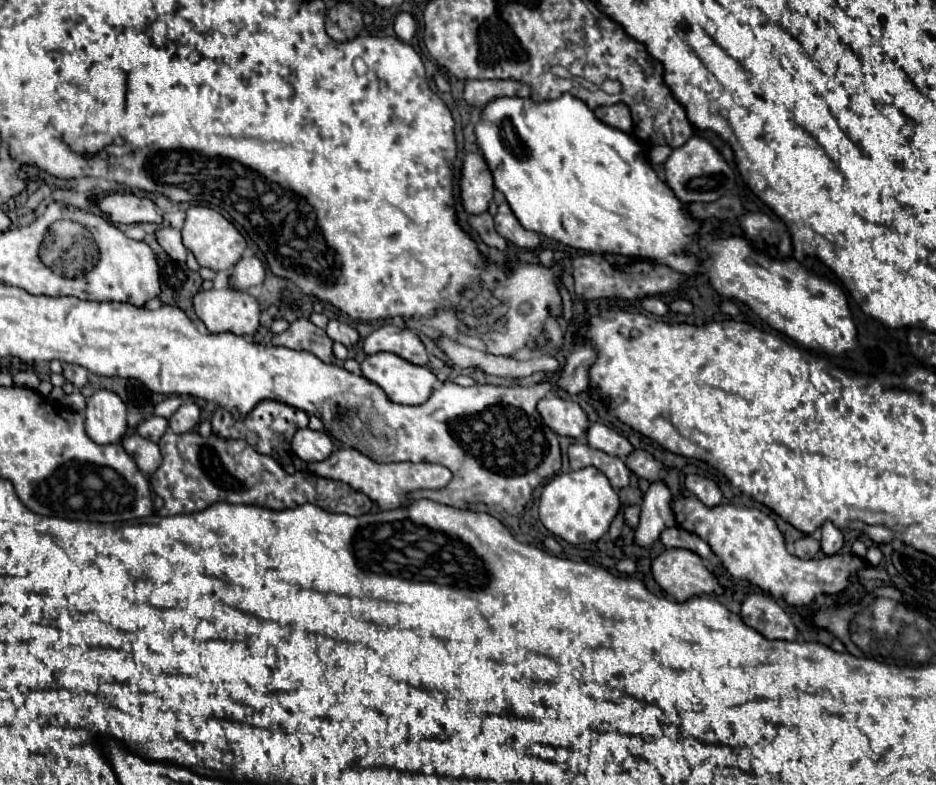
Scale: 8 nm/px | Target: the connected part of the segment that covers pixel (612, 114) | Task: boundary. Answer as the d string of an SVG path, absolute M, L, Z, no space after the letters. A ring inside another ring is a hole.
M623 102L613 104L613 106L601 106L601 108L595 110L595 116L597 116L601 122L605 122L605 124L617 128L617 130L623 130L623 132L629 133L633 129L629 106L625 106Z

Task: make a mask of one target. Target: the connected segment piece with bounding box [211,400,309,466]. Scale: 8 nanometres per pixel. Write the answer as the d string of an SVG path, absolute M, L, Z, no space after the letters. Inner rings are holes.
M263 400L253 408L253 412L245 420L233 420L233 416L227 410L223 410L221 406L215 408L211 418L211 428L217 438L241 438L249 442L249 446L253 446L257 452L275 458L281 466L289 466L293 464L293 456L291 456L293 434L299 428L305 428L307 422L309 422L309 416L303 410L291 408L275 400Z

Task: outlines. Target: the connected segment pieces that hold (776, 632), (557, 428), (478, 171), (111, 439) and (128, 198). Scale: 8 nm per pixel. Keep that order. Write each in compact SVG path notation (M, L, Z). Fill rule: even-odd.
M749 594L741 604L741 618L769 640L795 640L797 628L785 610L767 594Z
M545 396L539 400L537 410L545 420L545 424L559 436L579 438L589 428L587 414L573 400L563 400L559 396Z
M469 152L461 168L461 202L467 214L483 214L493 198L493 176L479 152Z
M109 390L95 392L87 402L89 416L85 430L97 444L115 444L127 430L127 408L121 398Z
M109 194L99 200L101 212L115 224L133 224L133 222L151 222L161 226L163 214L149 198L139 198L133 194Z

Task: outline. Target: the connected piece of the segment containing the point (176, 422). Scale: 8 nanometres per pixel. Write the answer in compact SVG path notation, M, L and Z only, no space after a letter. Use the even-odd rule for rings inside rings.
M189 402L189 404L183 404L171 418L169 418L169 428L175 432L175 434L183 434L183 432L189 432L197 426L199 422L199 416L201 416L201 410L195 402Z

